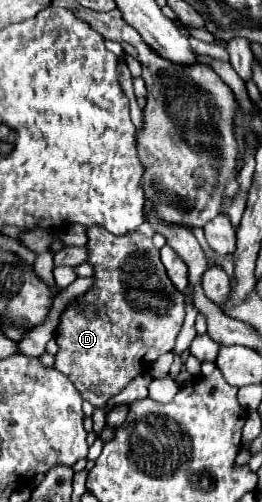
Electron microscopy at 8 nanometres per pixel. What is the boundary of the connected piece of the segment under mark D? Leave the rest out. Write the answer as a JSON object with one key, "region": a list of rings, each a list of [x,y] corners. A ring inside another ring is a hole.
{"region":[[[88,226],[86,234],[86,262],[94,268],[94,286],[80,298],[76,298],[62,314],[62,320],[54,332],[58,344],[54,368],[70,378],[70,382],[76,386],[76,390],[86,402],[96,408],[106,408],[112,396],[122,392],[130,384],[130,380],[144,372],[144,362],[154,362],[160,354],[170,352],[174,348],[176,334],[184,324],[186,302],[184,294],[176,290],[172,280],[168,278],[166,268],[160,260],[160,252],[150,238],[142,236],[140,232],[114,236],[102,226]],[[82,308],[94,310],[94,316],[88,318]]]}

